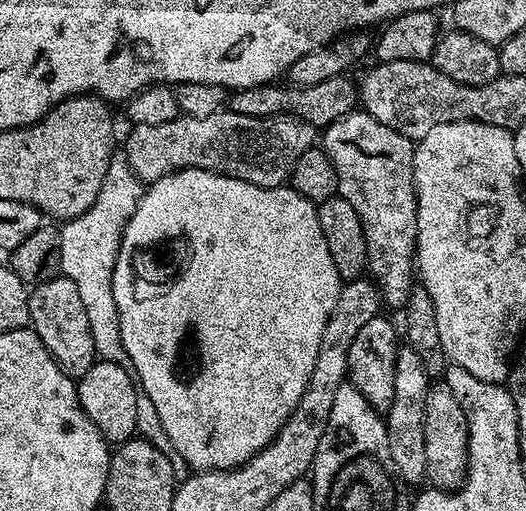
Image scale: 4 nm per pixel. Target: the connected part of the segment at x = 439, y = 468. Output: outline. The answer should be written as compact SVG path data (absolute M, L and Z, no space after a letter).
M443 383L430 384L425 404L425 422L423 423L423 448L427 454L428 484L434 489L452 491L460 489L465 483L465 472L469 469L469 424L459 399Z

